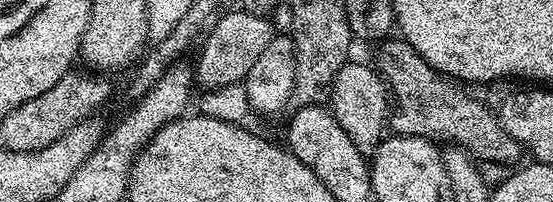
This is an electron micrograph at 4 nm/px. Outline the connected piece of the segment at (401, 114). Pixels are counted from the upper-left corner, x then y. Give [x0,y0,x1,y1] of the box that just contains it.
[374,38,522,166]

